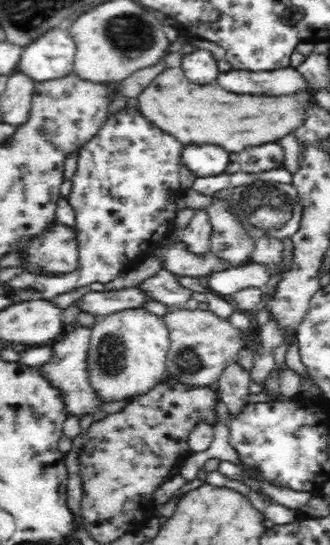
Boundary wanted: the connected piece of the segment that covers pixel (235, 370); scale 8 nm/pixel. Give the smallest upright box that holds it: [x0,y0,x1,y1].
[218,362,251,413]

